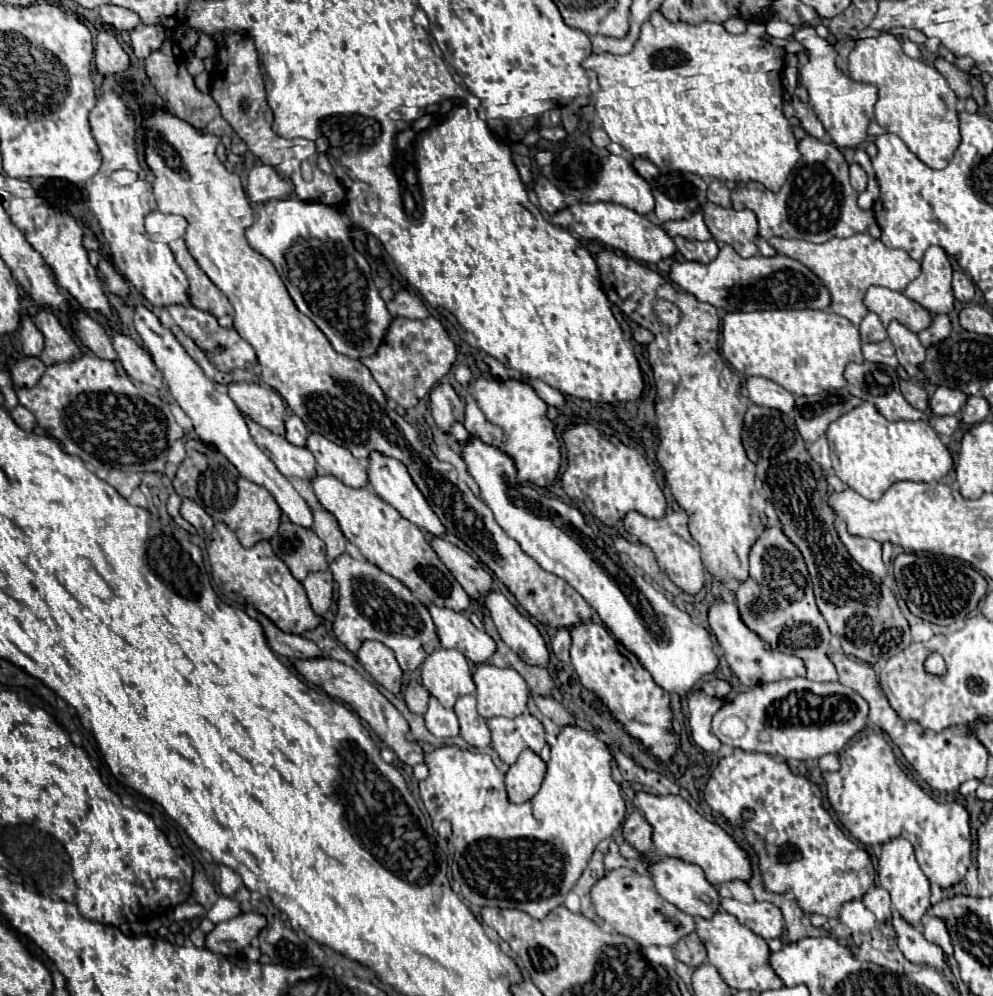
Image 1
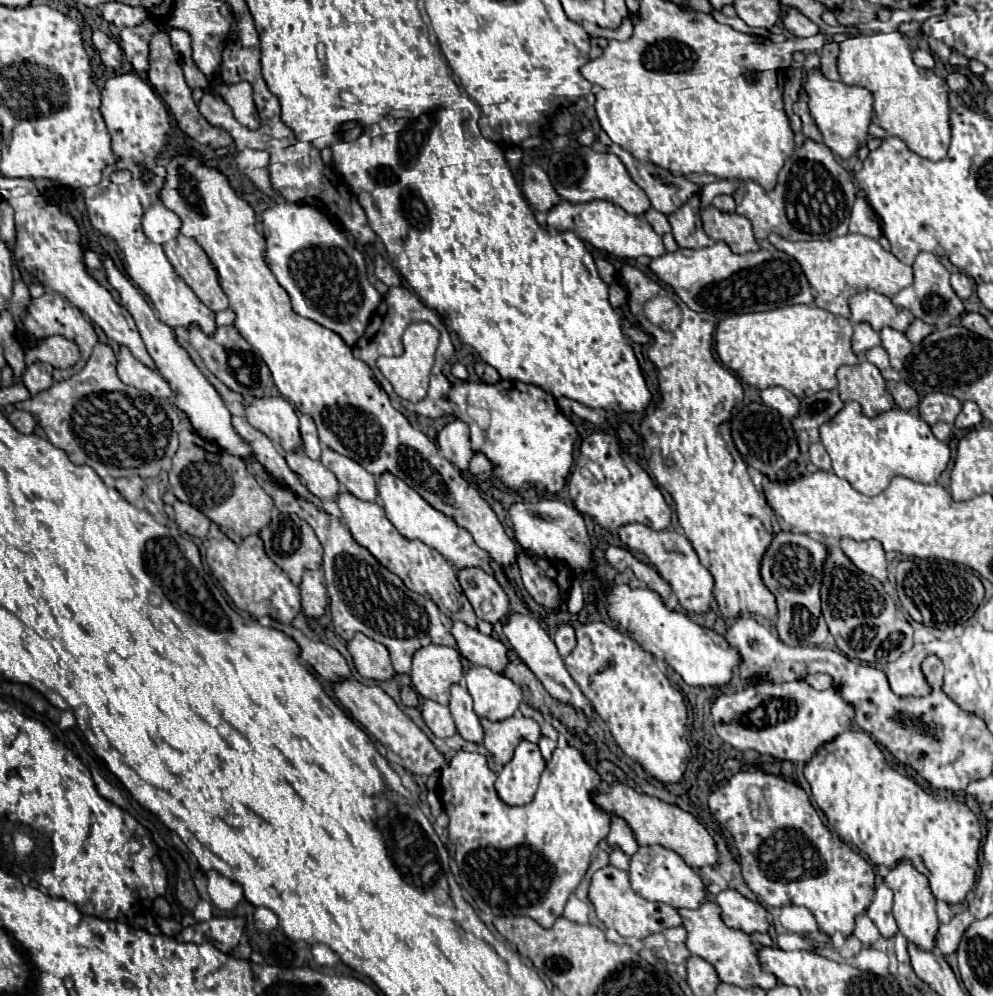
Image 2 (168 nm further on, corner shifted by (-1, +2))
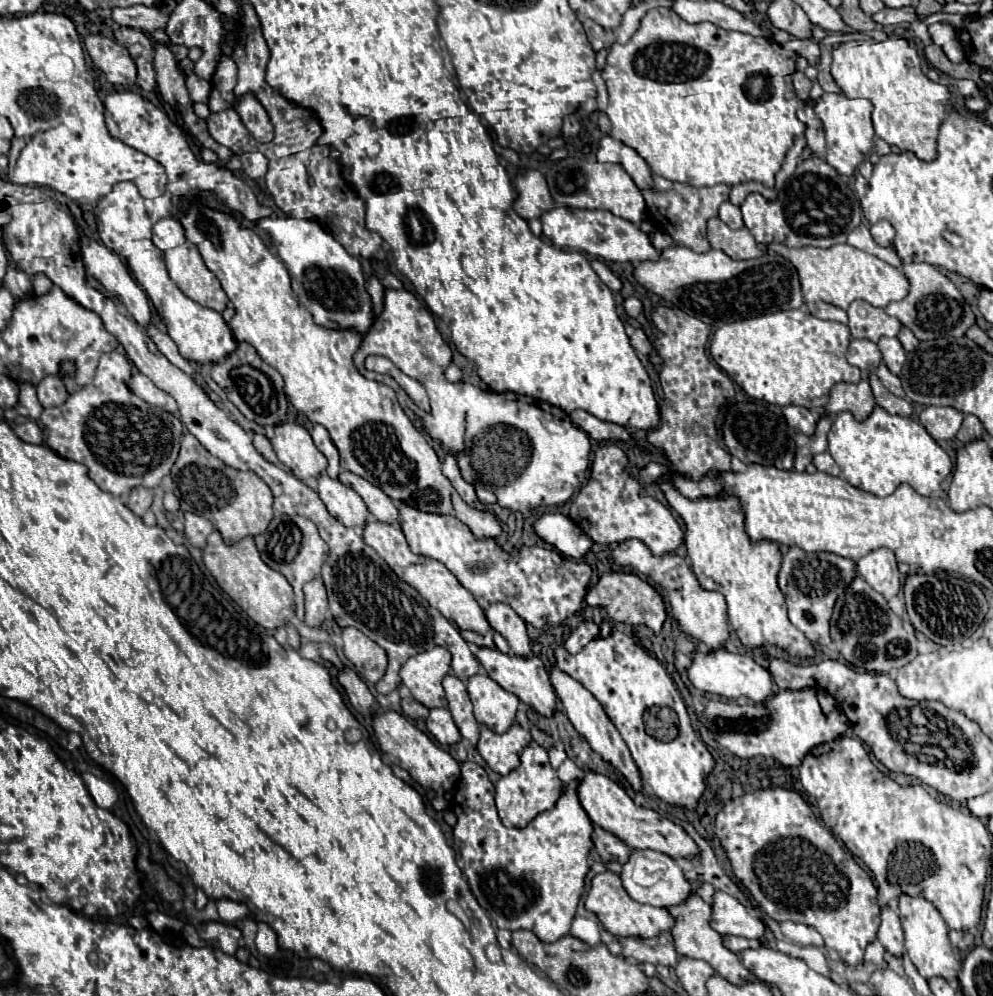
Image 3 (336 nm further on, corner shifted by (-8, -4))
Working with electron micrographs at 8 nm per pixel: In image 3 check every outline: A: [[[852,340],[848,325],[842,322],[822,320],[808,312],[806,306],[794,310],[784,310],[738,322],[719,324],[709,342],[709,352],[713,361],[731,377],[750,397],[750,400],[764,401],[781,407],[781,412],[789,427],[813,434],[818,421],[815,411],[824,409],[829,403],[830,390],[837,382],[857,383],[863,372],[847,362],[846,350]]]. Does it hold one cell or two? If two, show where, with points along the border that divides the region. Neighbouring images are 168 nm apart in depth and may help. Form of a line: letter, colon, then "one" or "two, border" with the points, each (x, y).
A: two, border (781, 407), (788, 403), (795, 403), (815, 410)

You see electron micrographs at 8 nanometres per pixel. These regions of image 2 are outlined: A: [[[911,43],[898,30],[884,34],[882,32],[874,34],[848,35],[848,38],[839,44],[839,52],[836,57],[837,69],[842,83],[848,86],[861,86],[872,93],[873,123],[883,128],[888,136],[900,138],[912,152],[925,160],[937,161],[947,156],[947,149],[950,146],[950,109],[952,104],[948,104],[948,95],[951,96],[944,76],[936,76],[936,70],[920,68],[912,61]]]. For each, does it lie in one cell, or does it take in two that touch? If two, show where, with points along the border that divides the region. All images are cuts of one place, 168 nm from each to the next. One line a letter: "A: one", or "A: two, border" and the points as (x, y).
A: one

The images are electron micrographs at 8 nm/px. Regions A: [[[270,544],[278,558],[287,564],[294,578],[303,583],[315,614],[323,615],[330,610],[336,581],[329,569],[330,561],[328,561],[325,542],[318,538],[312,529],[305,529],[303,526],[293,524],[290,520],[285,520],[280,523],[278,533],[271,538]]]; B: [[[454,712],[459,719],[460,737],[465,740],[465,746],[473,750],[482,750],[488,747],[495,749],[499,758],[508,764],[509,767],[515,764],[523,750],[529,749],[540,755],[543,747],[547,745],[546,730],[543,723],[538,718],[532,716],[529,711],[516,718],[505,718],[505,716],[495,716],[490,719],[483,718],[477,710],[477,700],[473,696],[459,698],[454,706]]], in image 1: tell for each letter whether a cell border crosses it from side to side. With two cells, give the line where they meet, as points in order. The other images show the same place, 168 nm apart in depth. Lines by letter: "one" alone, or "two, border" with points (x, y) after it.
A: two, border (329, 571), (319, 570), (310, 572), (301, 581)
B: two, border (488, 719), (486, 724), (490, 731), (491, 746)

